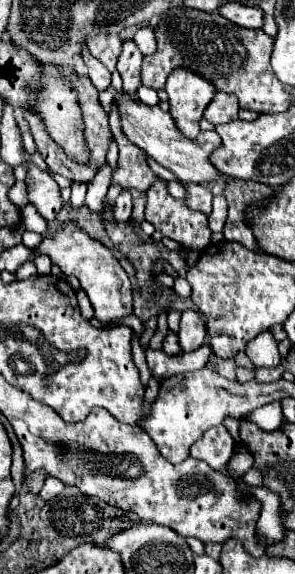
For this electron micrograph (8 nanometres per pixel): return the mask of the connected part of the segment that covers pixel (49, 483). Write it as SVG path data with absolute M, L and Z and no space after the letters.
M47 477L45 479L45 485L43 485L43 489L41 489L41 499L45 499L45 501L49 501L49 499L53 499L53 497L57 497L61 491L63 491L63 481L59 481L59 479L55 479L55 477Z

